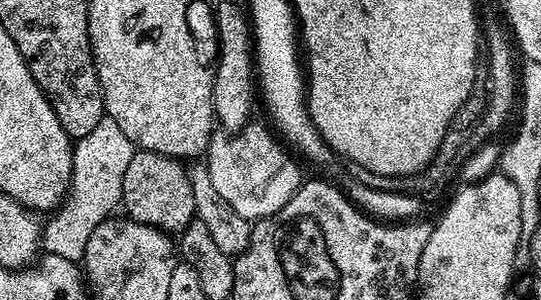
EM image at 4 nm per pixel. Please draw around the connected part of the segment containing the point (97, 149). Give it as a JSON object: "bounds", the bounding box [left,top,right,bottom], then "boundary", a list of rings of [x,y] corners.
{"bounds":[40,115,136,262],"boundary":[[[107,115],[73,144],[69,193],[65,201],[41,228],[40,246],[45,254],[63,257],[72,262],[83,260],[86,243],[94,229],[109,218],[123,202],[122,184],[127,166],[136,150],[118,123]]]}

